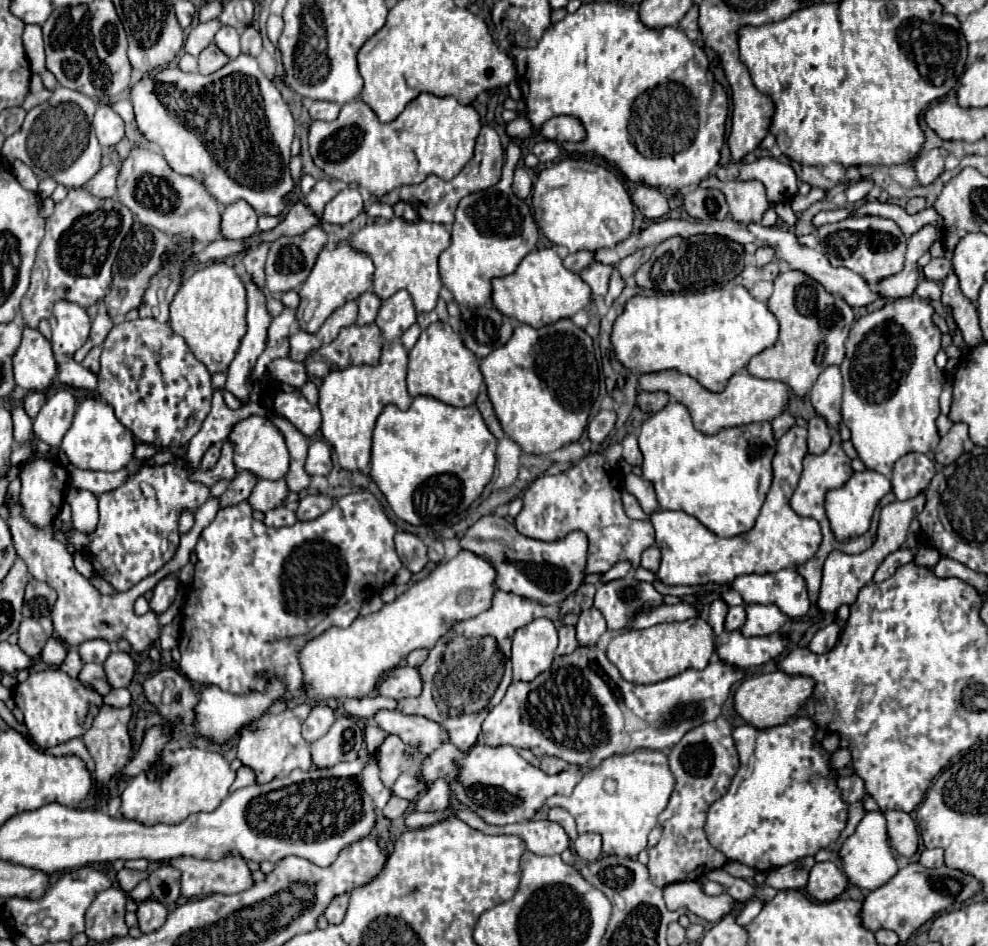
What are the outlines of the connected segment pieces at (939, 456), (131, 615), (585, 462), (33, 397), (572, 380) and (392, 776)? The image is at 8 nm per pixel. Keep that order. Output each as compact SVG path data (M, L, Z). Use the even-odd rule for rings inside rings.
M953 424L953 428L939 440L933 456L939 464L947 466L963 454L963 444L967 440L967 424Z
M209 498L203 506L199 506L199 510L195 512L195 526L187 534L181 536L179 552L175 554L175 558L167 566L163 566L163 570L155 572L153 576L147 576L145 580L141 580L131 590L127 590L123 594L115 594L115 596L103 596L87 578L83 578L75 570L73 554L67 550L67 546L63 542L57 542L53 538L53 532L49 532L49 530L35 530L35 526L31 526L21 516L19 504L9 508L9 528L11 528L13 542L15 542L15 550L17 550L19 558L27 564L31 576L35 580L45 580L59 596L57 602L55 602L55 608L51 612L51 620L53 620L53 626L55 626L55 634L67 646L79 646L81 642L93 640L93 638L105 638L109 642L117 642L119 638L125 638L125 640L129 640L133 650L143 652L145 648L149 648L159 638L159 622L157 622L157 616L153 612L147 612L145 616L135 616L133 602L141 594L145 594L147 590L153 590L153 586L163 576L167 576L171 572L177 572L179 568L183 568L189 562L189 554L195 550L195 544L197 544L197 538L199 538L201 530L207 528L213 522L217 510L219 510L217 498Z
M587 454L573 468L557 476L539 476L523 492L523 510L515 518L515 528L529 538L555 542L573 530L581 530L589 538L587 574L603 574L615 562L627 560L633 570L639 568L643 550L655 544L653 526L647 520L631 520L621 504L621 474L609 466L603 454Z
M29 392L29 394L25 396L23 408L27 410L27 414L29 414L31 418L35 418L35 414L41 410L41 406L45 404L45 400L47 400L45 392Z
M569 318L543 328L517 324L509 342L481 360L481 374L505 434L511 436L527 454L549 454L569 442L577 442L587 426L591 404L599 394L599 370L593 354L593 342L589 334L575 326Z
M395 734L385 738L385 742L375 754L375 760L385 788L391 788L395 780L403 774L403 770L411 770L415 764L415 756L407 754L407 744Z

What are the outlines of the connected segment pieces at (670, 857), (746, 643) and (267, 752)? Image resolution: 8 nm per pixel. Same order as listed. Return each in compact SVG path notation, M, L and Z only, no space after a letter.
M719 716L717 720L705 722L703 726L689 730L681 738L681 742L671 748L669 768L677 784L667 808L659 816L663 836L657 846L649 848L647 862L651 882L655 882L655 886L659 888L681 880L699 880L711 870L723 868L727 864L727 856L715 846L711 846L703 826L709 806L727 792L733 776L739 770L739 754L735 750L733 736L729 736L729 722Z
M731 632L729 640L717 646L717 656L733 668L751 670L777 658L787 646L787 642L789 640L779 634L747 638L741 632Z
M301 702L295 706L289 706L279 714L265 712L261 718L257 718L251 724L251 728L243 728L239 736L239 746L237 746L237 758L257 774L259 784L267 784L275 778L285 778L295 768L299 770L311 768L311 748L309 748L309 742L305 742L301 736L301 726L309 716L309 710L311 710L311 704Z

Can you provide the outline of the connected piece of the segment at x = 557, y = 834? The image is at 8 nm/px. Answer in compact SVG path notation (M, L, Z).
M469 808L457 810L455 816L465 824L469 824L471 828L481 830L485 834L515 834L527 844L527 850L531 850L533 854L541 854L541 856L561 854L565 848L569 848L569 836L565 834L565 830L559 824L549 820L539 820L539 822L529 820L521 824L511 824L511 826L493 826L483 822Z

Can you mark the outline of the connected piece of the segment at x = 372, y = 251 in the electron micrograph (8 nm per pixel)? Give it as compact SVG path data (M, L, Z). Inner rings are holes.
M393 218L387 222L375 220L363 226L349 238L353 250L367 254L375 264L373 274L373 292L385 300L397 290L407 290L415 302L417 312L431 312L437 304L441 290L441 276L437 268L439 254L449 246L451 234L443 224L433 222L407 222L403 218Z

